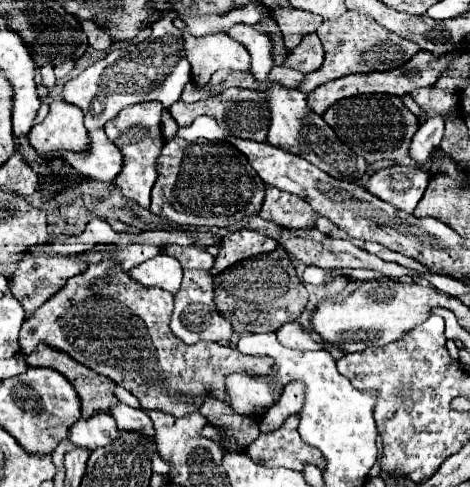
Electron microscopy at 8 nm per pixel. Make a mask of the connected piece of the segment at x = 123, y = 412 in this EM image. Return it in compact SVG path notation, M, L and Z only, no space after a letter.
M118 401L114 407L110 407L110 413L116 419L118 429L142 431L146 437L154 437L152 419L148 417L148 413L144 409L134 409L134 407Z

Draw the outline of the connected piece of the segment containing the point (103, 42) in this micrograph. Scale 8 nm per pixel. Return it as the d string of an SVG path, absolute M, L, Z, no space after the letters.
M78 19L86 37L88 37L88 43L90 47L102 51L102 49L110 49L110 45L114 45L112 37L108 35L108 29L106 27L100 27L98 23L94 23L94 19Z

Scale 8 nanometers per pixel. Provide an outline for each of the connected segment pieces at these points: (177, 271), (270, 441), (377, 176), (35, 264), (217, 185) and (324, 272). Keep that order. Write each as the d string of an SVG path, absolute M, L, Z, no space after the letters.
M162 253L154 259L148 259L146 263L140 263L138 267L130 269L130 275L148 287L160 287L164 291L176 293L182 283L182 267L178 259Z
M290 415L290 419L286 419L286 423L278 429L278 431L272 431L272 433L260 433L260 437L246 449L246 453L256 461L256 463L262 463L264 467L286 467L286 469L296 469L296 471L302 471L304 469L304 463L312 463L319 469L323 469L326 466L326 461L319 450L302 443L298 431L296 431L298 423L296 423L296 415Z
M394 165L374 173L366 183L366 191L406 213L412 213L422 199L428 181L430 177L422 169Z
M74 253L74 255L28 255L18 263L18 271L10 277L10 293L22 303L26 317L30 317L44 301L48 301L54 293L58 293L66 279L82 273L88 269L86 259L82 259L86 253Z
M174 137L166 141L162 155L158 159L158 169L160 173L158 173L158 183L154 183L154 189L152 189L150 211L158 215L160 219L166 219L176 225L228 227L228 225L238 223L244 217L252 217L260 213L262 199L264 199L264 183L254 173L246 155L240 153L228 141L208 141L208 139L186 141L186 139Z
M308 265L302 273L302 281L310 285L324 285L328 277L332 277L332 269L320 269L316 265Z

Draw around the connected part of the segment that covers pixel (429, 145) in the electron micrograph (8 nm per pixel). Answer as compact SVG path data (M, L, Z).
M446 115L426 119L420 125L418 133L414 135L412 145L410 145L410 155L412 155L412 159L418 159L418 163L424 163L426 159L430 159L438 151L440 139L444 133L444 121L446 121L444 117Z

